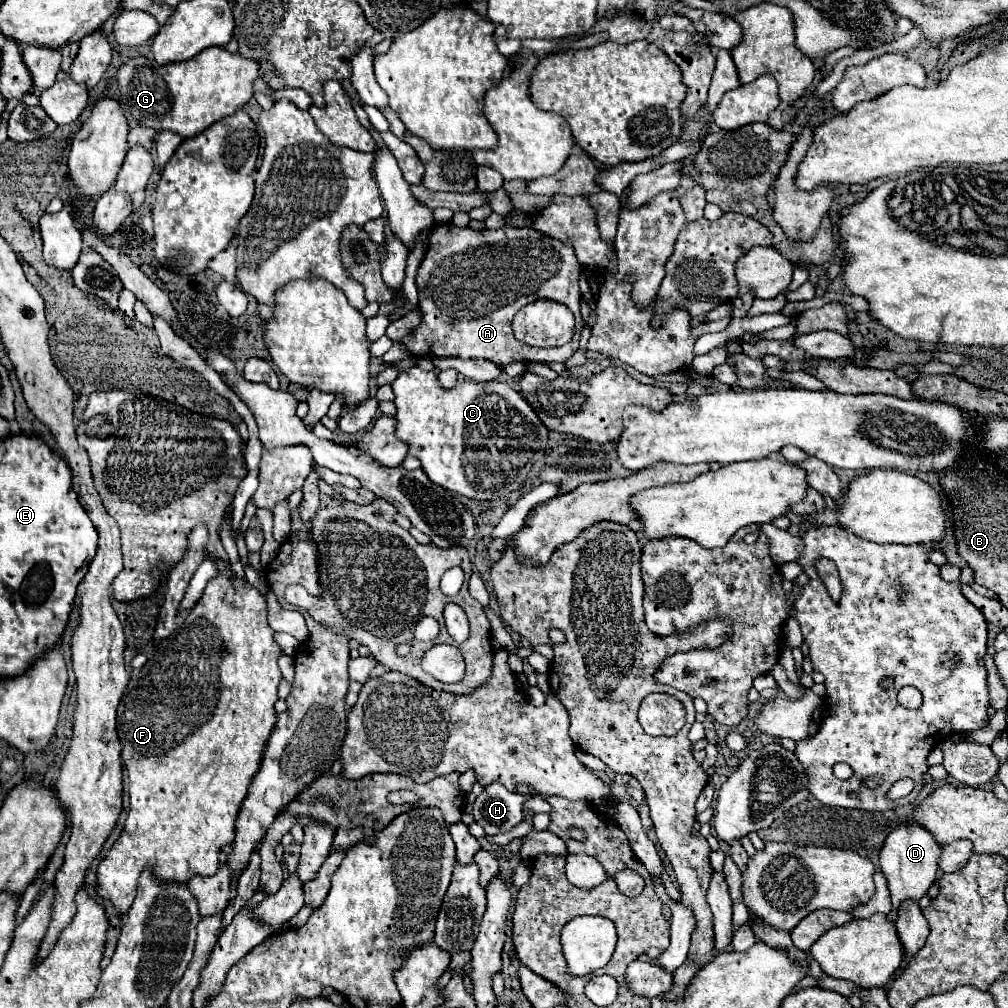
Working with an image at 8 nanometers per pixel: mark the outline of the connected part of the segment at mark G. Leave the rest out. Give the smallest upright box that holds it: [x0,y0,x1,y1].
[118,48,260,138]

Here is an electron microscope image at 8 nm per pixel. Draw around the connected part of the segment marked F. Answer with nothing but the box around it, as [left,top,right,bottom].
[96,558,282,918]

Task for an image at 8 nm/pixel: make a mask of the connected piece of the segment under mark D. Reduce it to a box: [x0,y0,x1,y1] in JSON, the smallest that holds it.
[880,824,942,922]

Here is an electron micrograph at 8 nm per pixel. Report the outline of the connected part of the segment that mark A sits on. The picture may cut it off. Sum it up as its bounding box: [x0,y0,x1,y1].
[400,222,584,368]

